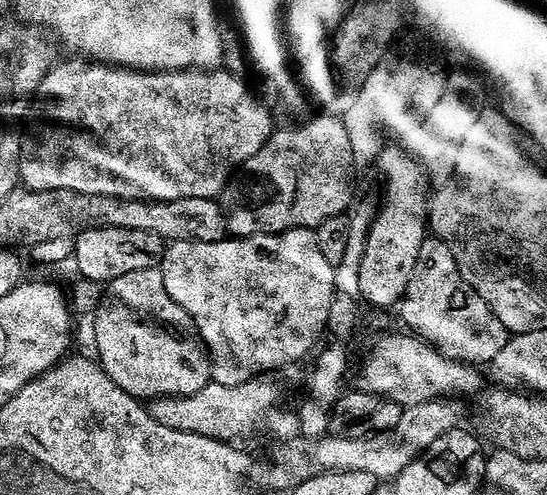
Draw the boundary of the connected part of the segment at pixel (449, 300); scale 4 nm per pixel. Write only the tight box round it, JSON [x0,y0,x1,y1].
[401,237,508,364]

